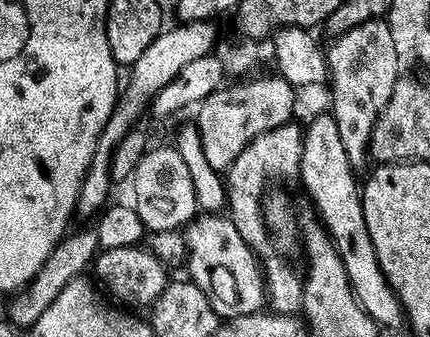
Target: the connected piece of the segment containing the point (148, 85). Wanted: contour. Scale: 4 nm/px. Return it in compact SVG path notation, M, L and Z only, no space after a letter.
M196 20L186 21L177 24L177 27L170 30L164 29L154 42L149 44L144 54L137 58L137 62L130 65L129 85L124 85L120 97L115 101L113 114L102 128L102 134L98 136L97 146L90 156L90 164L87 167L85 178L81 182L79 197L75 203L76 213L81 217L98 217L99 213L107 207L112 199L111 187L111 158L115 146L123 140L124 136L138 125L137 120L144 112L146 106L154 99L155 95L168 85L181 70L194 59L210 55L214 51L214 44L217 40L217 30L214 21Z

